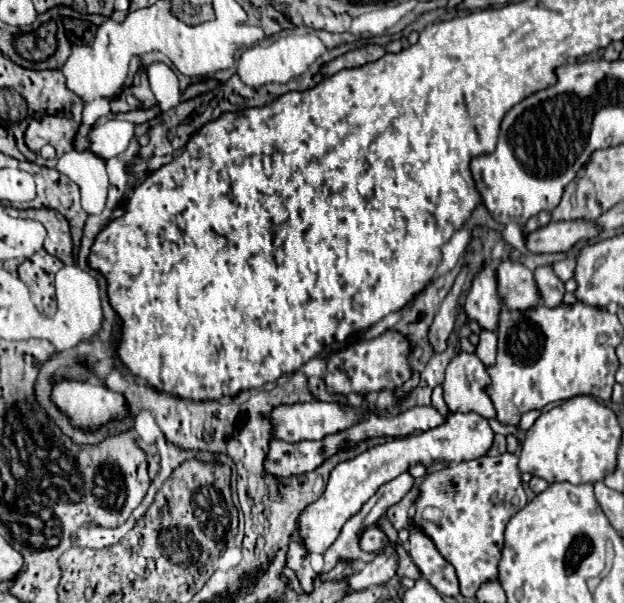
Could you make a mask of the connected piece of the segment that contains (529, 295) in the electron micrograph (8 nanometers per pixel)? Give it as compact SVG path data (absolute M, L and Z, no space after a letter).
M502 259L496 269L498 279L498 295L504 307L508 309L530 309L540 301L534 275L520 261Z

